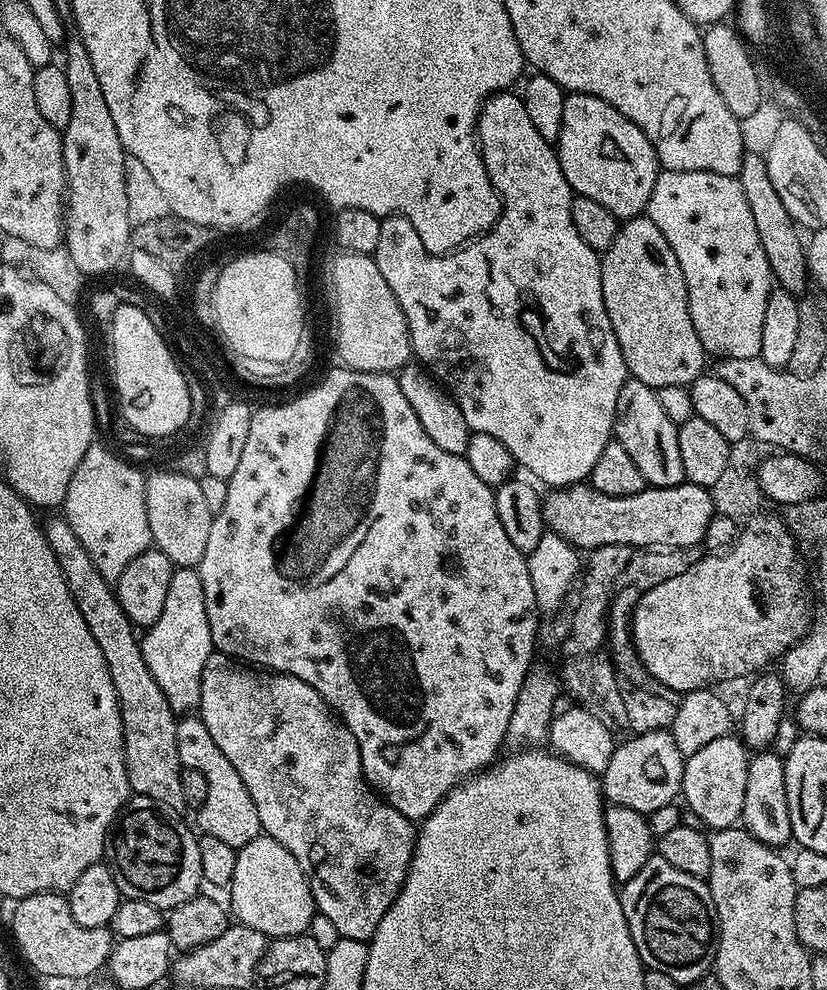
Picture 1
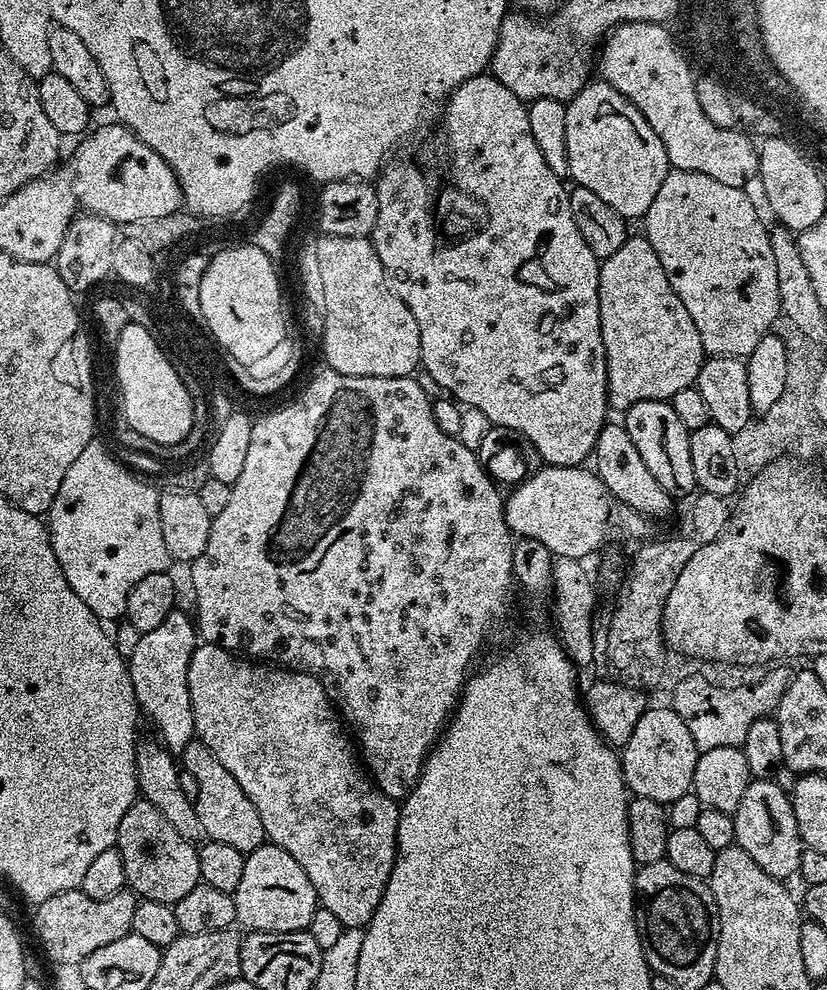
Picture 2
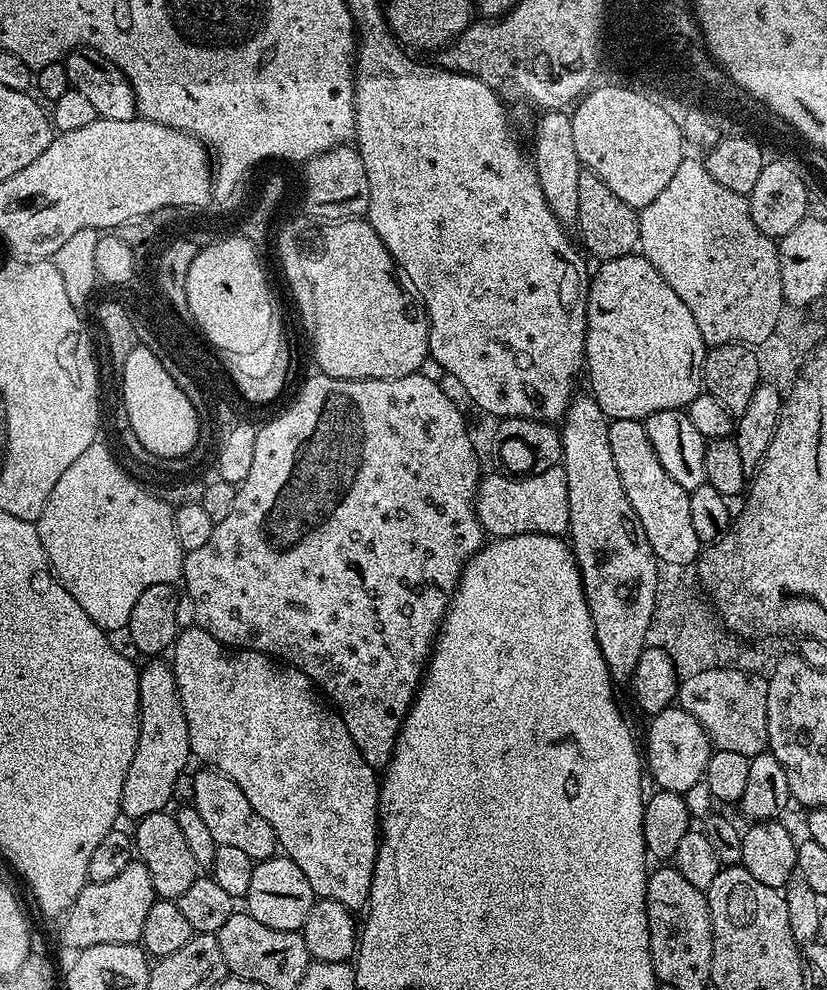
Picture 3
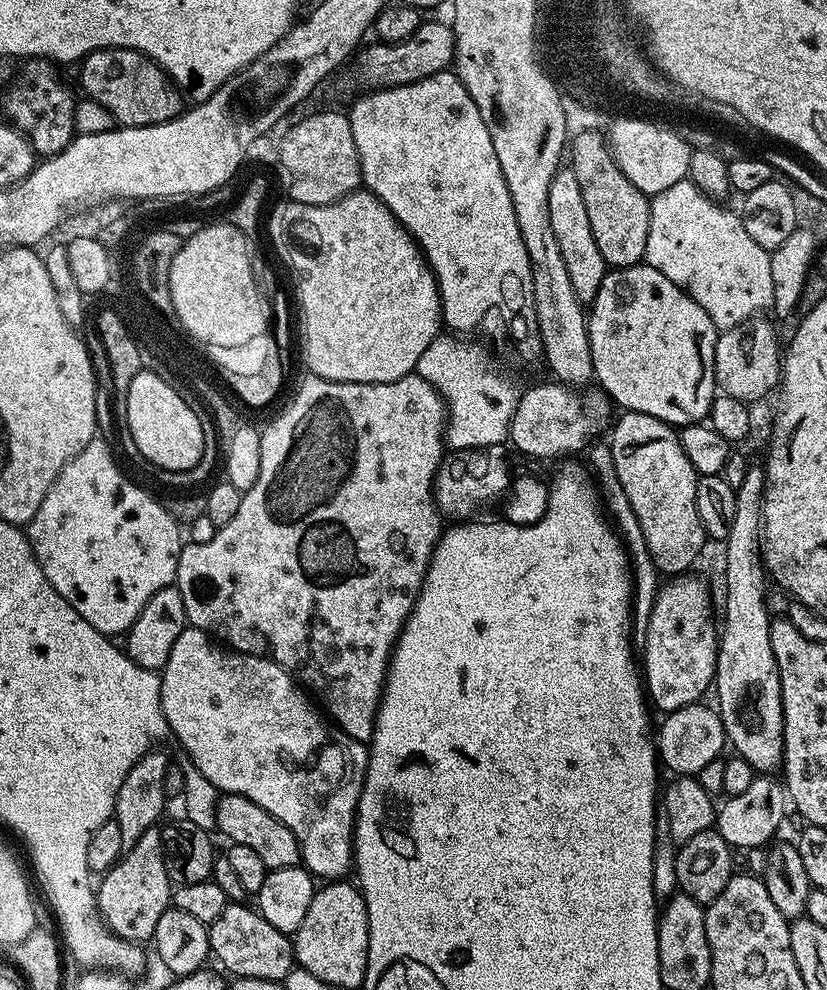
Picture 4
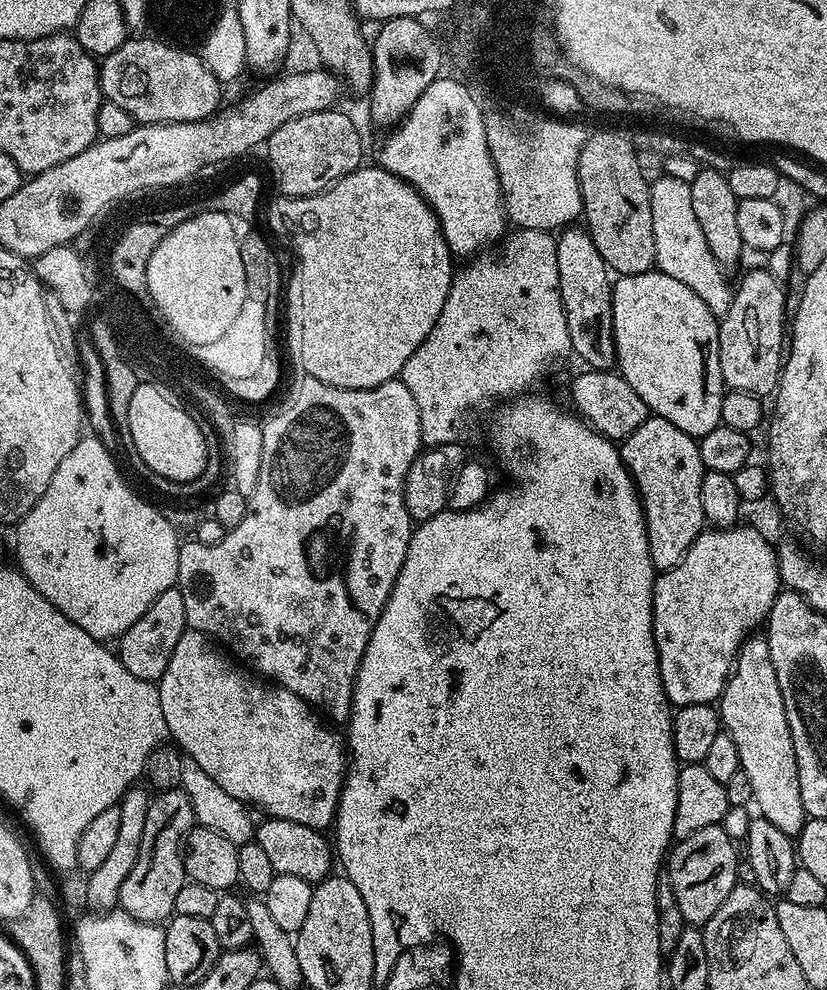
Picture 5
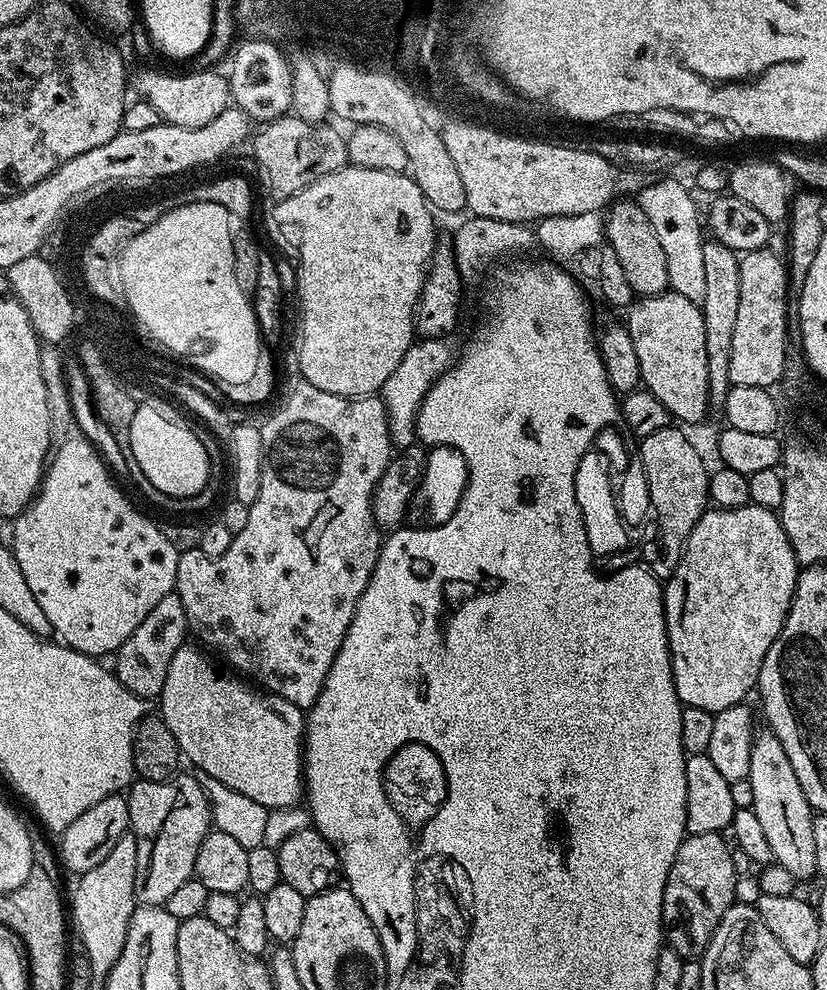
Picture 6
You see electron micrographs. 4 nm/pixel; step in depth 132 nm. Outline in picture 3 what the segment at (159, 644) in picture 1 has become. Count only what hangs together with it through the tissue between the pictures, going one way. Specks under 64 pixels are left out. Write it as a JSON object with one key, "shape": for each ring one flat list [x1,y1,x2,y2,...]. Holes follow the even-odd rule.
{"shape":[[152,658,147,661,145,668,139,669,140,682,140,733,134,750,134,758,130,758,130,770,126,770,126,782,122,782,122,798,120,811,132,822,146,818,155,812,163,812,173,803,174,782,178,774,182,774,189,767,188,760,192,756,190,734,186,726,186,714,182,710,182,702,178,698,178,686,172,673,171,663,163,659]]}

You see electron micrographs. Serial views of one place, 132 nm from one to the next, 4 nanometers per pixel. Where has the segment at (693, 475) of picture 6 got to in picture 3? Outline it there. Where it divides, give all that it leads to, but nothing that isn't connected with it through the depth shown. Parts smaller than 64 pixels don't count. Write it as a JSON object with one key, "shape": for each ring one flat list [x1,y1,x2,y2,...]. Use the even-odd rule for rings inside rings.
{"shape":[[613,420,609,423,609,440,626,495,646,530,656,559,677,566,695,565,702,545,690,519,688,491,678,486,678,482,666,474,662,462,658,462,658,454,654,454,654,446,650,446,643,423,639,420]]}

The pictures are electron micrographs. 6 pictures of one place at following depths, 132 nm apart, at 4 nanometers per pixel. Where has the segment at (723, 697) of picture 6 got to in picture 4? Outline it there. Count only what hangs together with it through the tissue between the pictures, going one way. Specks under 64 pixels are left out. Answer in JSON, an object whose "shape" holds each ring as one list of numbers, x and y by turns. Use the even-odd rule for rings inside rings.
{"shape":[[681,574,669,579,659,589,653,608,650,610,649,625,642,637,644,643,644,664,642,660,642,683,646,689,651,707,667,714,682,706,690,706,701,699,704,691,713,687,716,678,716,646,718,643,718,626,712,622,712,592,707,579]]}

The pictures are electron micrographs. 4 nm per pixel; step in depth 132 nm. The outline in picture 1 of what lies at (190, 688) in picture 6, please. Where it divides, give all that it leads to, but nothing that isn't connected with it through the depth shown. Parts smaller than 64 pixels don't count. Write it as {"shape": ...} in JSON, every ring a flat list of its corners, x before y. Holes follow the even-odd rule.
{"shape":[[215,650,210,654,210,658,206,658,206,666,202,670,202,698,198,715,200,721,206,726,206,730,210,730,210,738,214,738,218,750,222,750,222,754,226,754,226,758,230,758,230,763,234,765,234,770,238,770,242,782,246,782,246,790,250,790,250,798,254,798,254,807,258,810,263,835,274,838,282,846,286,846,286,850,290,850,290,854,294,854,298,866,302,866,316,903,317,913,330,918,330,922,334,922,334,930,338,930,341,938,365,942,371,940,374,930,378,930,378,922,382,922,382,914,386,914,386,910,390,910,394,898,398,898,398,894,402,890,404,879,408,873,408,863,414,854,418,828,413,821,408,820,398,810,394,810,394,806,390,806,377,795,372,785,364,779,364,767,354,734,350,734,350,730,340,721,340,717,328,707,322,694,318,694,318,690,314,690,314,686,302,682,302,678,287,676,284,672,257,670,255,667,245,666,243,663,233,660,232,657]]}

